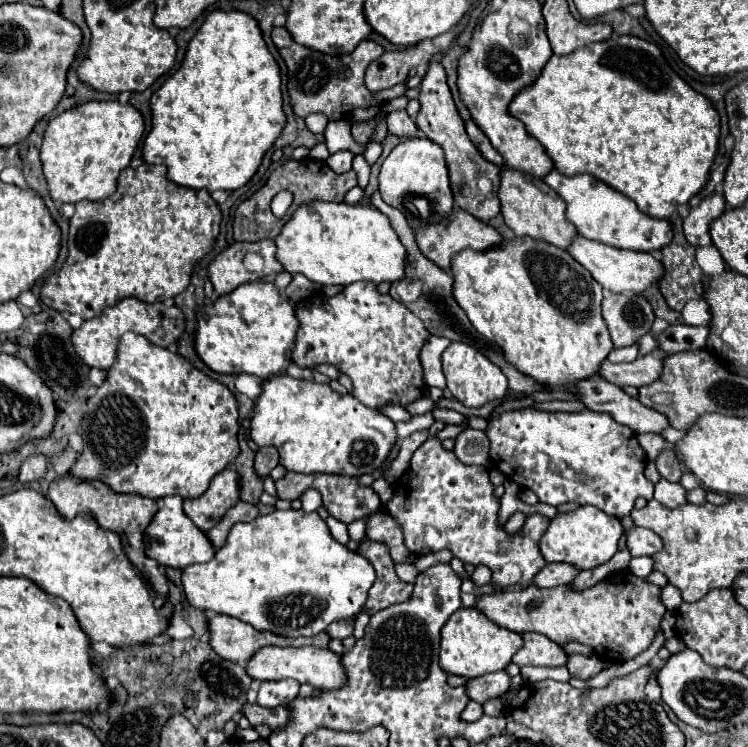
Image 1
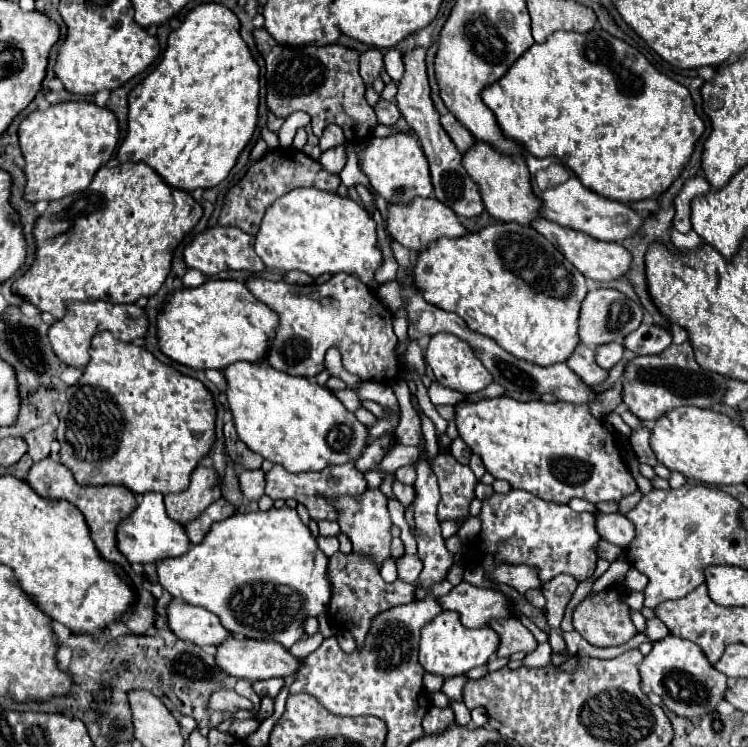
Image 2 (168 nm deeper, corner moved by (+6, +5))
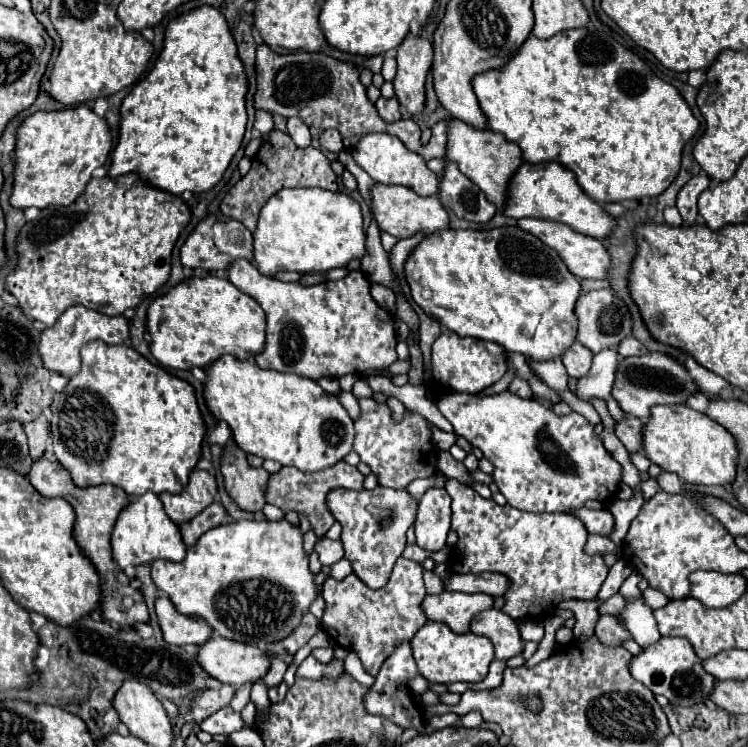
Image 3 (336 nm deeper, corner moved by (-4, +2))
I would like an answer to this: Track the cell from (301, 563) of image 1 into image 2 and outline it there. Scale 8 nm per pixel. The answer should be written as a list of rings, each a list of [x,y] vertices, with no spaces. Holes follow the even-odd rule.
[[[283,505],[281,509],[275,509],[271,507],[269,511],[251,511],[251,513],[235,513],[231,515],[229,519],[225,521],[217,521],[211,525],[207,537],[199,543],[199,545],[193,545],[185,555],[181,557],[175,557],[175,559],[163,559],[157,563],[157,573],[159,573],[159,583],[173,595],[173,597],[179,597],[183,599],[185,603],[189,605],[199,605],[199,607],[205,607],[207,611],[213,611],[215,615],[221,617],[221,623],[233,631],[235,635],[243,635],[243,637],[251,637],[251,639],[273,639],[277,643],[281,643],[285,649],[289,649],[295,641],[299,641],[299,637],[303,637],[303,623],[307,617],[317,617],[321,613],[325,613],[329,609],[329,599],[333,597],[333,585],[329,583],[329,571],[327,571],[327,565],[329,565],[329,559],[327,555],[319,549],[317,545],[317,537],[313,537],[311,529],[299,519],[297,511]]]

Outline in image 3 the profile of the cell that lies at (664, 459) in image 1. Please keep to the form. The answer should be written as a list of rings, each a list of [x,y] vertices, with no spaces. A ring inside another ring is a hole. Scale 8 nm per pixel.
[[[625,416],[623,420],[615,422],[615,436],[623,442],[629,452],[641,450],[641,426],[643,422],[635,416]]]

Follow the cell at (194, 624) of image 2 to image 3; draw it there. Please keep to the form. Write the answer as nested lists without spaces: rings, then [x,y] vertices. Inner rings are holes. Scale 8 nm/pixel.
[[[159,592],[155,600],[155,612],[159,620],[159,628],[163,632],[163,640],[167,644],[203,644],[211,638],[211,626],[207,622],[201,622],[195,616],[183,616],[175,610],[175,606],[169,602],[167,594]]]

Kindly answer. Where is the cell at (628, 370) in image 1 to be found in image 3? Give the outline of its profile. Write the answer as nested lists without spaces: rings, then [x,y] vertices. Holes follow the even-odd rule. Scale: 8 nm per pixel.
[[[573,342],[561,356],[563,366],[567,370],[569,376],[573,378],[581,378],[587,374],[587,370],[591,368],[591,360],[593,360],[593,352],[587,350],[583,344]]]

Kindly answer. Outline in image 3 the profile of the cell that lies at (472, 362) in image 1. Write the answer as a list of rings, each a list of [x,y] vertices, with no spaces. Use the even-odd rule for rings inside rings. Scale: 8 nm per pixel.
[[[443,332],[435,344],[433,344],[433,354],[431,354],[431,370],[435,380],[439,380],[443,386],[455,392],[469,392],[477,394],[497,380],[507,372],[507,350],[499,346],[497,342],[485,342],[477,338],[461,338],[455,332]]]

